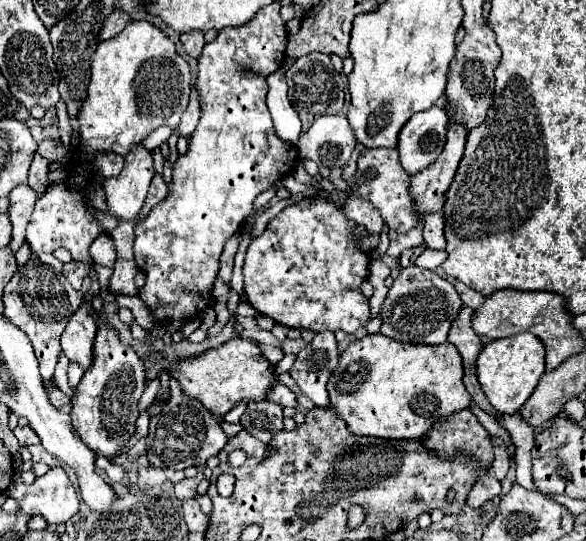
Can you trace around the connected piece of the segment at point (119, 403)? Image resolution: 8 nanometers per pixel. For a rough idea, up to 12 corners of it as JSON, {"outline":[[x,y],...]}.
{"outline":[[100,327],[72,427],[114,459],[136,433],[144,363]]}

